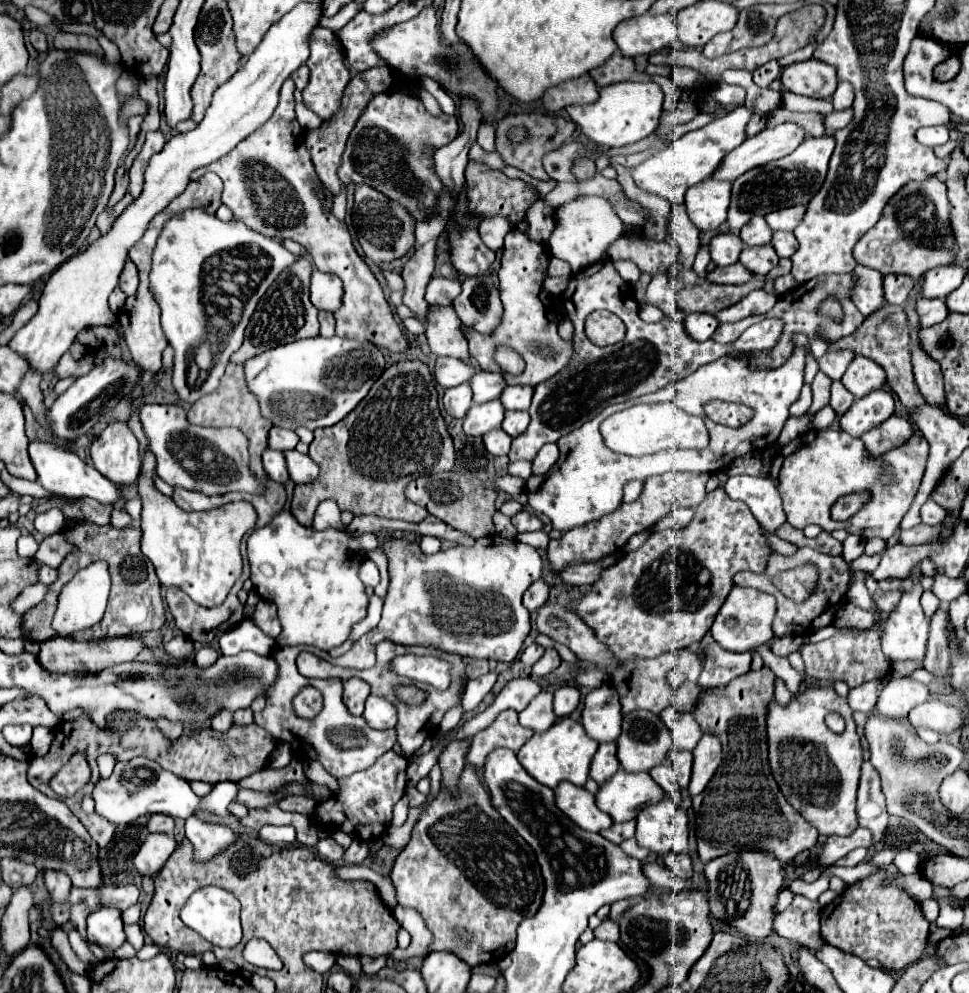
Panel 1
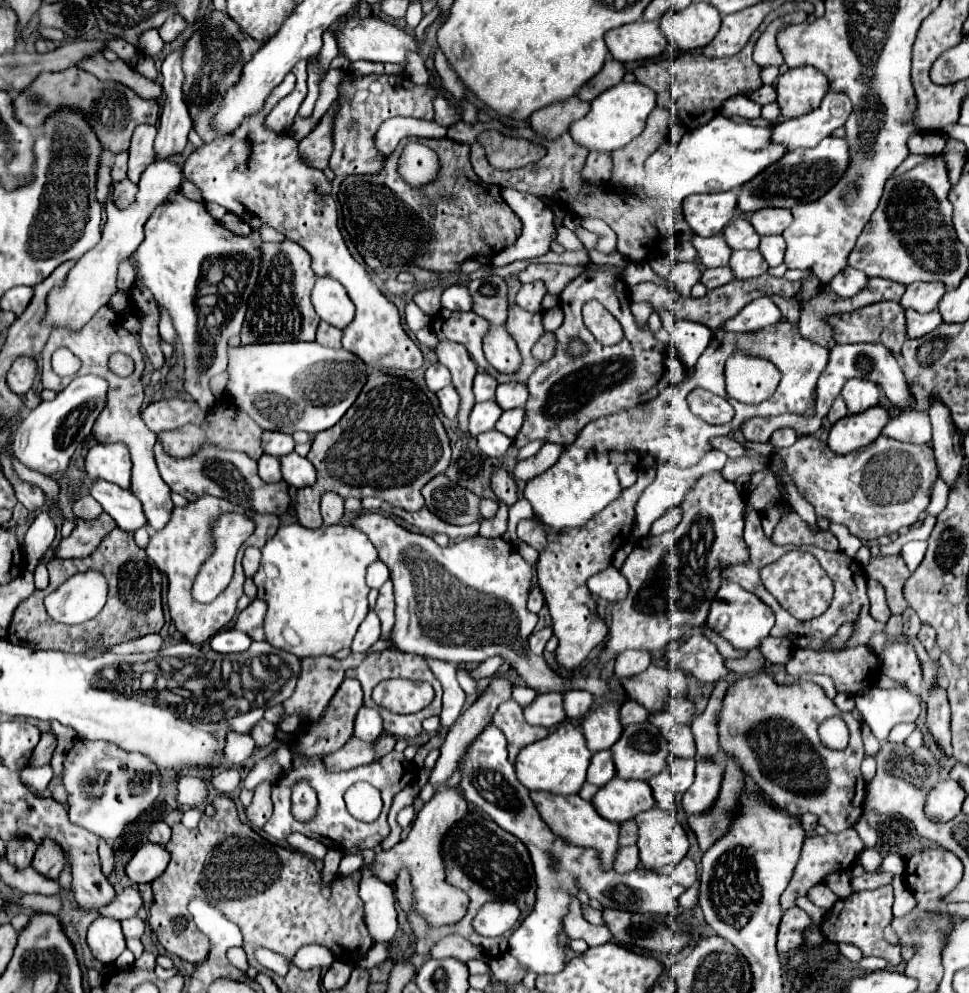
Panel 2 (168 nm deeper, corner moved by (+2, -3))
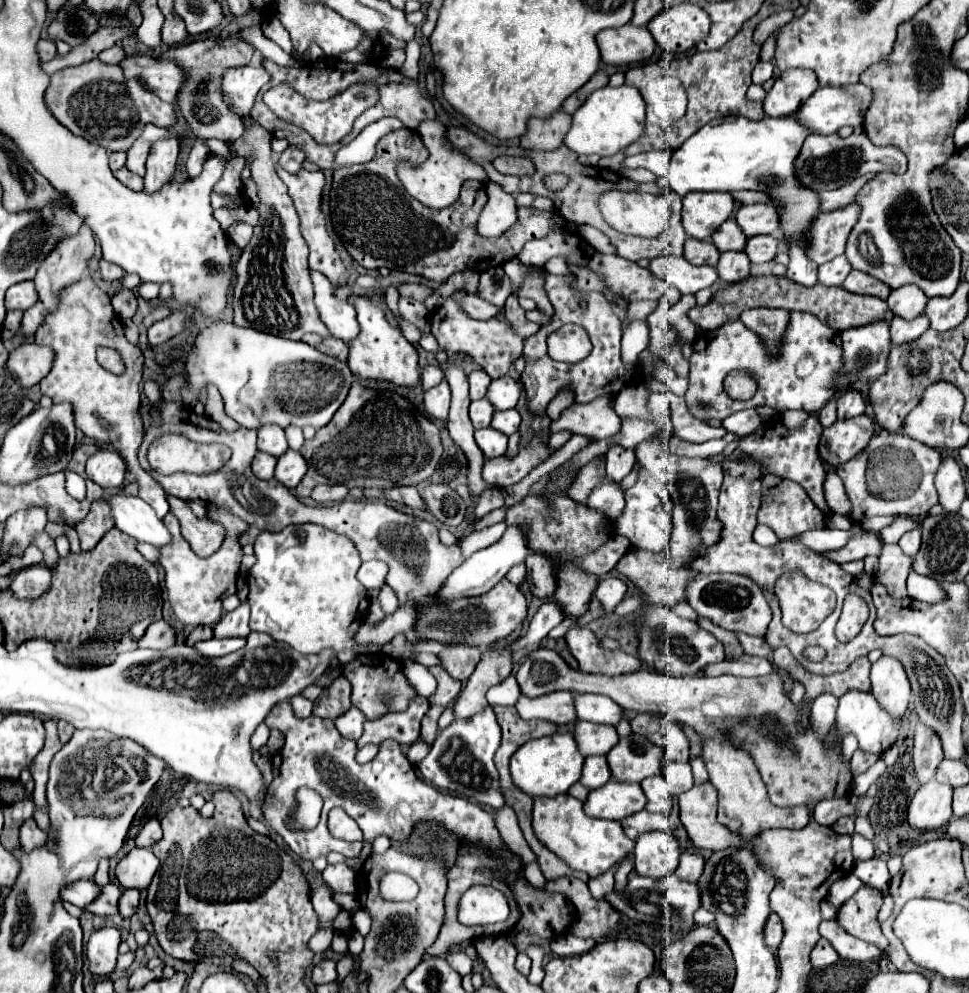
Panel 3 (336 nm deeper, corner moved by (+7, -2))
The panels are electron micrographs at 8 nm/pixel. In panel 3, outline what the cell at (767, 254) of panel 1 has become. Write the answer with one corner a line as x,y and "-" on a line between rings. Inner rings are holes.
725,251
721,253
717,273
725,283
737,283
749,277
751,261
745,257
745,251

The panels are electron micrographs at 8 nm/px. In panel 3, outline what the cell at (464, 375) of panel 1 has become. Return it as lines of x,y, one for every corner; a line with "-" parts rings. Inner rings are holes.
427,365
421,373
421,383
423,389
431,389
443,381
443,369
439,365

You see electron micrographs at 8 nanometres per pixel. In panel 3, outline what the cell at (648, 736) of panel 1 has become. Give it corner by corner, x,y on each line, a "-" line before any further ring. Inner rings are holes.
631,733
621,737
619,743
607,753
611,779
625,783
641,783
647,777
661,773
663,753
647,737

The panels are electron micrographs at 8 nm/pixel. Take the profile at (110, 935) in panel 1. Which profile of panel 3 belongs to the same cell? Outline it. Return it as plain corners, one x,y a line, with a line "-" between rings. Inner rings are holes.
115,927
97,929
87,943
87,959
89,971
95,975
109,975
115,969
117,947
119,947
119,931

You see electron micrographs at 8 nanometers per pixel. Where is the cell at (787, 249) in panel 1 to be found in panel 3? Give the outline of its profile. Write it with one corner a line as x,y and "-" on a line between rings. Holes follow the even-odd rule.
757,235
747,241
745,253
749,255
751,263
771,263
773,257
779,253
779,239
775,235

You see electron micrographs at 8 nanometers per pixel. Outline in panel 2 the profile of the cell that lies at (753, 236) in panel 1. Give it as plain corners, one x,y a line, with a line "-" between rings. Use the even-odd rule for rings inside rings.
734,218
726,228
724,228
724,238
726,238
726,244
732,248
732,250
740,250
740,248
746,248
746,250
756,250
758,248
758,242
760,242
760,236
756,234
756,230
750,226
750,222
746,218

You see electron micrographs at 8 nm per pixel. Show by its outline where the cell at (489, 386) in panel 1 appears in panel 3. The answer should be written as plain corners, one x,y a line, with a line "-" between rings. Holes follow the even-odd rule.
473,371
469,375
469,387
471,387
471,399
483,399
487,395
487,387
491,383
491,377
485,371

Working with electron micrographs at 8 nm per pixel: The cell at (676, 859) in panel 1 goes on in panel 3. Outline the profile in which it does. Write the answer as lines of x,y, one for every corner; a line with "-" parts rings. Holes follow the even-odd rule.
683,853
675,875
685,879
685,881
693,881
695,883
699,879
699,875
703,873
703,863
705,861
703,861
703,857
699,853

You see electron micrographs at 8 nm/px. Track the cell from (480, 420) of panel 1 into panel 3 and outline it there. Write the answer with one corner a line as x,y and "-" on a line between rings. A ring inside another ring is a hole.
479,399
479,401
473,401
471,407
469,407
469,415
471,415
471,423
475,429
481,429
481,427
487,427
491,423
491,417
493,417
495,409
493,405
489,403
489,399

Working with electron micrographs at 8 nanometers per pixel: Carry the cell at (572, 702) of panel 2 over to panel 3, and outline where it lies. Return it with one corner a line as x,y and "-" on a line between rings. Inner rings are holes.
577,693
575,711
577,711
577,719
603,723
603,725
617,725
619,719
623,717
621,707
617,707
609,697
595,693

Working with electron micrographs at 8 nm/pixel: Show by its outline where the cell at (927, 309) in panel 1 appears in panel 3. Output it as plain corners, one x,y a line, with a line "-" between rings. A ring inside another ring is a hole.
919,315
913,321
905,321
903,317
893,317
889,327
891,327
891,341
895,345
901,345
901,343
911,343
919,335
923,335
929,329
929,319
925,315

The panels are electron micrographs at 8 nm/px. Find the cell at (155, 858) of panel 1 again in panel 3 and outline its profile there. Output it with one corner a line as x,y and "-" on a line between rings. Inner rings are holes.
147,847
131,849
117,865
115,877
123,887
147,889
155,871
159,867
159,859

